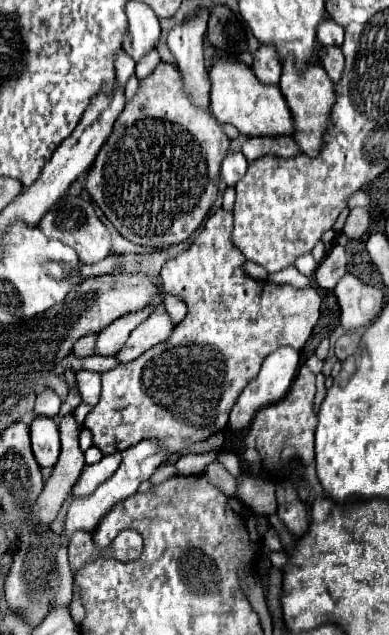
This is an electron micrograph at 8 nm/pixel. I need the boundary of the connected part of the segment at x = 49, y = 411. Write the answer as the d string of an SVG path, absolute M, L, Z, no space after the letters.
M46 390L42 394L36 396L36 406L34 406L34 414L36 416L46 416L46 418L56 418L58 410L60 410L62 400L58 398L56 392Z

